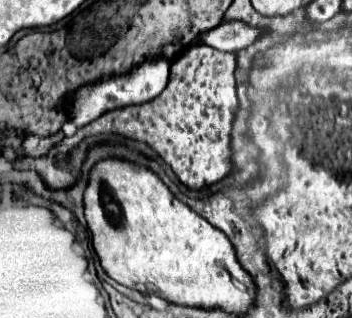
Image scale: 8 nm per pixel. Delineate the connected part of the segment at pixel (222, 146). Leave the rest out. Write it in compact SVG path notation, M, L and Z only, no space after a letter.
M193 45L187 47L175 61L173 61L173 75L169 79L169 85L165 91L155 97L153 101L147 101L145 105L131 105L131 107L121 107L113 109L109 113L103 113L99 119L91 121L89 125L77 129L73 137L65 137L59 141L53 151L55 159L67 161L69 153L79 147L79 143L85 137L91 135L119 135L127 139L141 141L149 145L169 167L171 171L179 177L179 181L189 187L189 189L203 189L213 183L223 181L235 171L233 165L233 147L231 147L231 131L233 131L233 121L239 109L239 97L237 97L237 81L235 81L235 69L237 69L237 55L235 53L225 53L217 51L207 45Z

